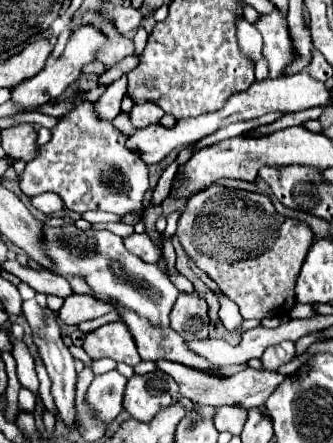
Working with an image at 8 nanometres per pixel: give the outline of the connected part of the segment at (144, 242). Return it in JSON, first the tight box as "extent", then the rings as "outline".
{"extent":[123,232,157,264],"outline":[[[133,232],[131,236],[123,238],[123,244],[125,244],[125,248],[129,248],[129,252],[139,256],[143,262],[151,262],[151,264],[157,262],[157,246],[145,232],[143,234]]]}

